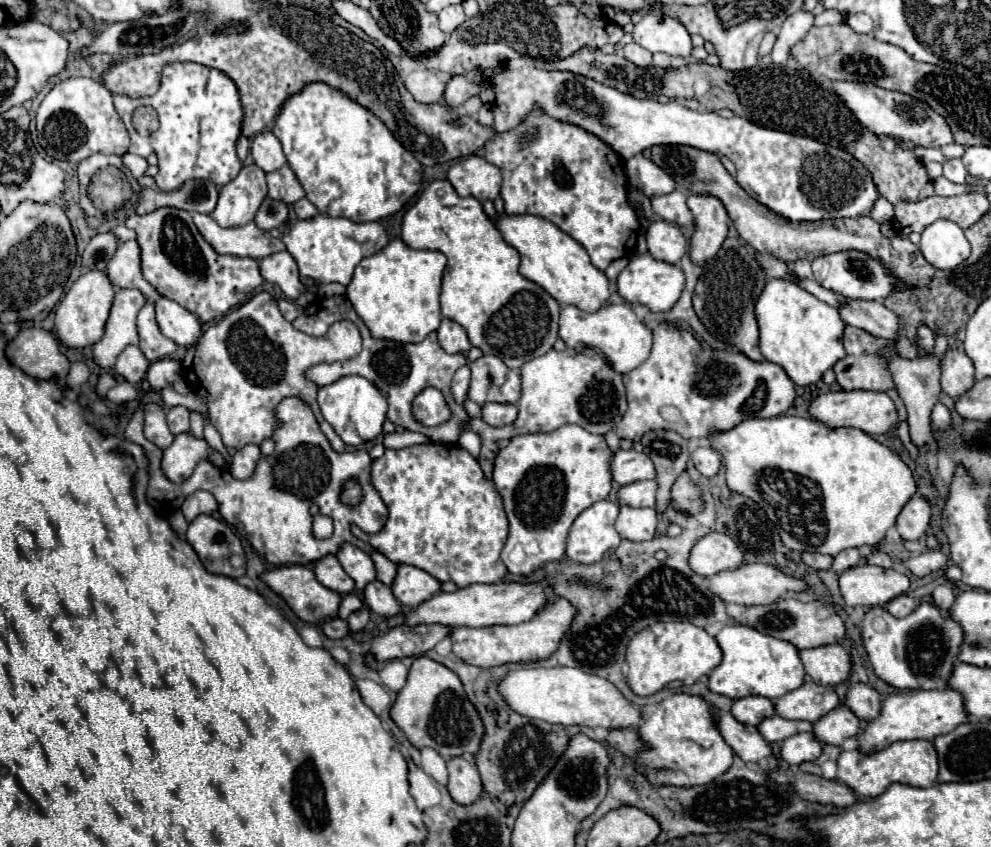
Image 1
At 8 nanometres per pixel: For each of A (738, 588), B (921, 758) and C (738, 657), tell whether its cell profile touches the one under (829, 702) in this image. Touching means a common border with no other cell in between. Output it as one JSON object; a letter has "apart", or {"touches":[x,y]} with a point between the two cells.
{"A":"apart","B":"apart","C":{"touches":[790,690]}}

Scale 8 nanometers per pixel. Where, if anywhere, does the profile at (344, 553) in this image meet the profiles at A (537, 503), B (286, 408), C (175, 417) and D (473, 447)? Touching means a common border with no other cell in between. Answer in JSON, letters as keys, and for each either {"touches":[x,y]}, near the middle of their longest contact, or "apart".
{"A":"apart","B":{"touches":[354,545]},"C":"apart","D":"apart"}

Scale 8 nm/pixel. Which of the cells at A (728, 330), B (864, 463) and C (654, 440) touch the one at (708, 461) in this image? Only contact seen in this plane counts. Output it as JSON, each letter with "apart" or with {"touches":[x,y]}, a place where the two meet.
{"A":"apart","B":{"touches":[717,454]},"C":{"touches":[689,457]}}

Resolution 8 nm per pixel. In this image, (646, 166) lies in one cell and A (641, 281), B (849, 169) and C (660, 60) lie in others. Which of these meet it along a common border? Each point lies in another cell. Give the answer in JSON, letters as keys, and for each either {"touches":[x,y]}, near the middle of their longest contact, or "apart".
{"A":"apart","B":{"touches":[632,156]},"C":"apart"}

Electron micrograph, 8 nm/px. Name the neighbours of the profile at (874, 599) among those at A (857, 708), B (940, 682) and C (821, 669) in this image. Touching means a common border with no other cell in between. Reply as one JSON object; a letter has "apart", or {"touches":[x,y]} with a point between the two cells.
{"A":"apart","B":{"touches":[874,606]},"C":"apart"}

